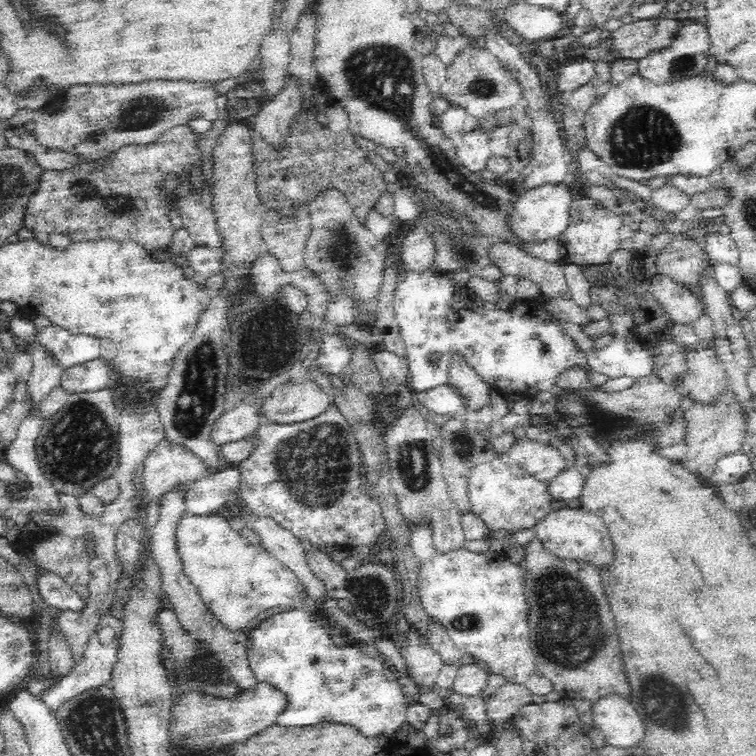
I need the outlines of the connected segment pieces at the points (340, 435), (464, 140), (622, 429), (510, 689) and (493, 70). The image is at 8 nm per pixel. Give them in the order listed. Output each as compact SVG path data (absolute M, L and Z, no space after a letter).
M331 404L322 414L297 423L260 423L255 428L252 435L255 437L255 443L251 448L250 454L246 457L246 460L233 464L240 476L238 498L247 509L250 509L250 511L258 515L274 518L283 528L290 530L292 535L298 538L298 540L307 540L314 544L314 546L319 547L327 544L338 544L349 548L358 545L374 546L374 544L378 542L378 536L387 533L379 501L377 498L370 499L370 496L364 496L364 494L360 492L360 450L358 450L358 444L356 444L356 438L354 438L353 428L350 426L350 423L346 421L346 417L338 410L338 406Z
M473 130L461 134L456 140L457 158L468 170L486 175L486 166L490 160L489 138L482 131Z
M656 372L637 378L630 388L620 392L604 392L598 385L589 388L562 389L555 386L552 399L562 422L575 423L582 431L603 446L612 442L632 442L634 436L649 436L654 448L672 446L683 440L686 423L683 395L678 394L671 384L662 381Z
M525 683L502 684L495 692L485 699L486 711L490 721L496 725L513 720L521 706L532 702L532 692Z
M474 45L462 48L453 64L447 68L446 80L441 84L440 96L449 104L461 107L467 115L488 118L491 113L514 108L523 98L523 88L513 73L506 70L494 54Z

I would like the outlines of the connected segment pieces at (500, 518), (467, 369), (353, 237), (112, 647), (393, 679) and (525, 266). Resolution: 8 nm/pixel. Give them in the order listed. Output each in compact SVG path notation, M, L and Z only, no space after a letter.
M502 453L497 458L472 470L468 484L472 513L478 514L490 531L505 530L514 534L534 529L542 518L553 511L549 483L525 473L508 453Z
M452 351L449 358L451 358L449 370L458 372L458 374L450 374L450 376L458 376L458 378L452 378L452 384L456 384L456 388L466 396L472 412L480 410L489 402L489 384L482 380L482 377L476 373L476 369L468 364L468 359L464 358L460 351Z
M334 186L322 188L308 203L312 226L304 251L305 267L322 277L324 285L328 287L330 300L342 287L350 287L358 298L358 307L364 313L366 310L368 313L372 309L376 311L376 295L383 281L387 254L391 249L389 242L380 240L358 219L346 194Z
M106 613L100 617L95 631L90 635L89 641L85 646L83 657L59 680L56 686L46 690L42 694L44 703L50 705L52 713L55 714L57 706L66 699L81 693L89 688L101 688L109 684L113 664L117 659L117 650L119 647L119 635L122 632L122 619L112 613Z
M310 611L273 612L264 616L247 632L246 648L249 667L257 682L268 683L285 694L285 707L276 720L279 725L300 728L318 723L342 724L357 728L362 736L374 739L378 736L393 738L394 732L407 722L408 704L396 671L379 657L366 655L356 645L336 646L330 631L316 622Z
M508 241L490 246L490 257L500 265L505 275L530 279L540 287L541 294L549 298L572 300L572 292L565 276L564 262L534 257L518 243Z

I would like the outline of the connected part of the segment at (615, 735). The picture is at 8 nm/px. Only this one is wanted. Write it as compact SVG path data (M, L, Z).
M606 695L593 703L590 710L593 725L602 732L605 745L639 747L646 734L646 725L635 707L630 698L618 695Z

